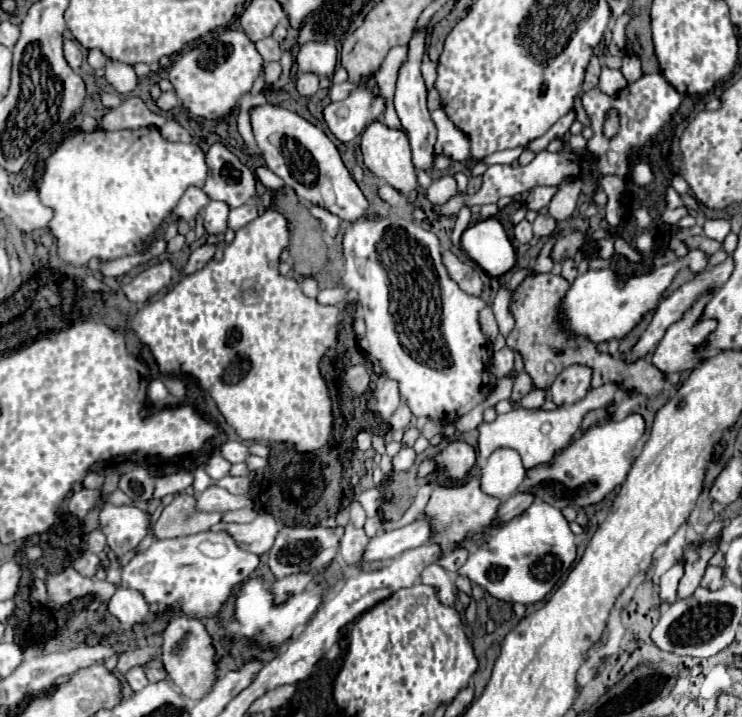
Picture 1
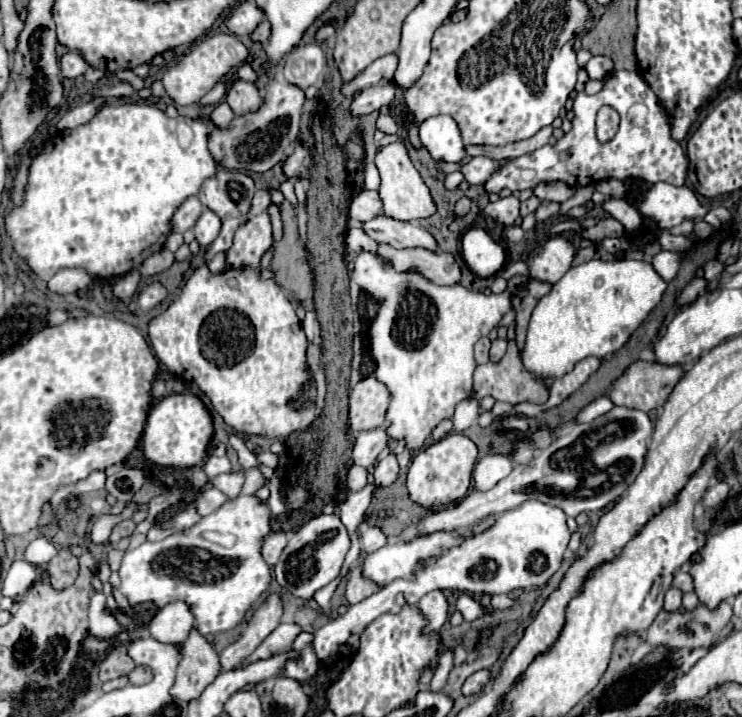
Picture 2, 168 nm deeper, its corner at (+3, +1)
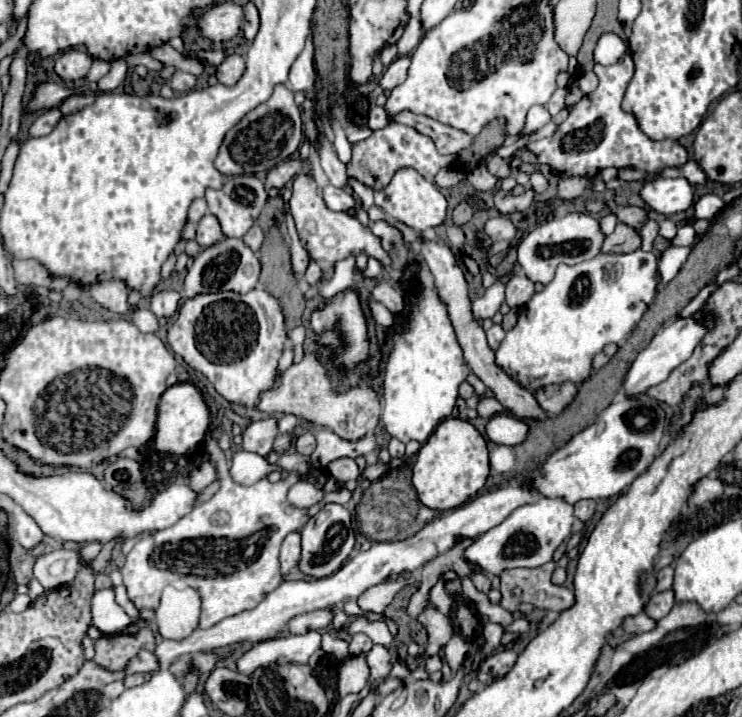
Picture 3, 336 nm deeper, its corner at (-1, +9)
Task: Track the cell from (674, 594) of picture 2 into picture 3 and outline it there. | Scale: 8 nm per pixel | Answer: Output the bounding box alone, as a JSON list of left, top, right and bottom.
[645,591,675,621]

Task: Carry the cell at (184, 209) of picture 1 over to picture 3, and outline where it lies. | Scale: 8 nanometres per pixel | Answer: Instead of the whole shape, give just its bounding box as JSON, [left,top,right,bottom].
[189,199,207,225]

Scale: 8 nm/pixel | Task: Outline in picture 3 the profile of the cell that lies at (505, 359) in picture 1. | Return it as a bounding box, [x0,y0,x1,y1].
[487,325,505,349]

